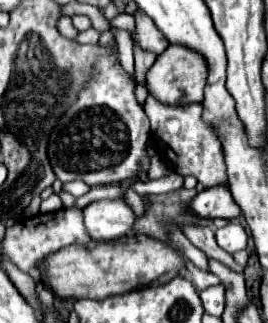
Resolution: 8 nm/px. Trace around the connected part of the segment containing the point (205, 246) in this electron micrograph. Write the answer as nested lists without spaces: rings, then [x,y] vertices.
[[[191,226],[191,228],[185,228],[183,234],[191,240],[193,246],[197,246],[199,250],[203,250],[209,258],[225,264],[225,266],[227,266],[229,270],[233,270],[233,272],[243,274],[243,266],[239,266],[239,264],[233,260],[231,254],[227,254],[225,250],[221,250],[221,248],[217,246],[215,234],[213,234],[211,228],[193,228],[193,226]]]

